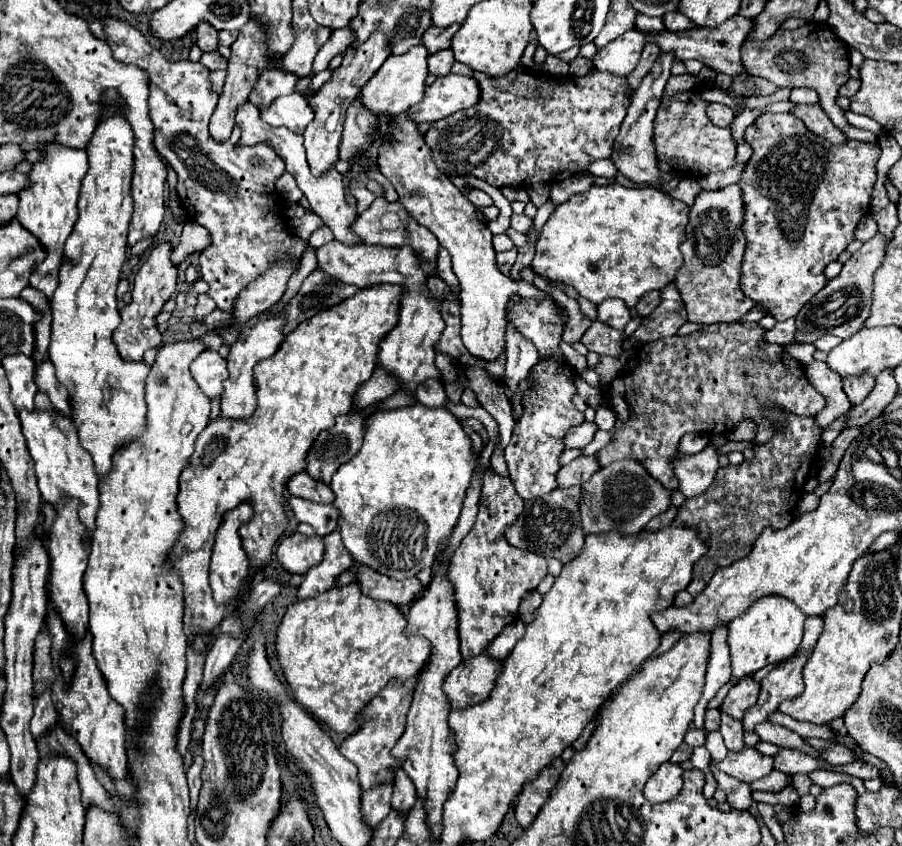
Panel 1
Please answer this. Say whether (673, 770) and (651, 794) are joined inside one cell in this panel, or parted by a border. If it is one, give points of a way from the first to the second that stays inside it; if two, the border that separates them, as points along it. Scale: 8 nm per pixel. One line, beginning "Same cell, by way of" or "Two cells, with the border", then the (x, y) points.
Same cell, by way of (661, 795)

